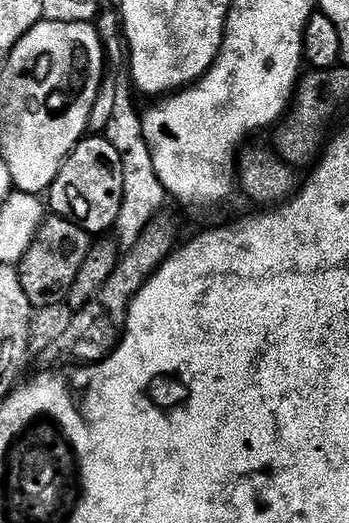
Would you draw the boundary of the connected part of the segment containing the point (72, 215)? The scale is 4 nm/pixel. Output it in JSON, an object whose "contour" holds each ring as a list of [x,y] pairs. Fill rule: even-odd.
{"contour":[[[92,134],[81,140],[64,160],[58,178],[54,178],[46,193],[46,204],[55,215],[72,220],[89,234],[108,234],[115,229],[122,210],[123,193],[120,152],[103,135]]]}

